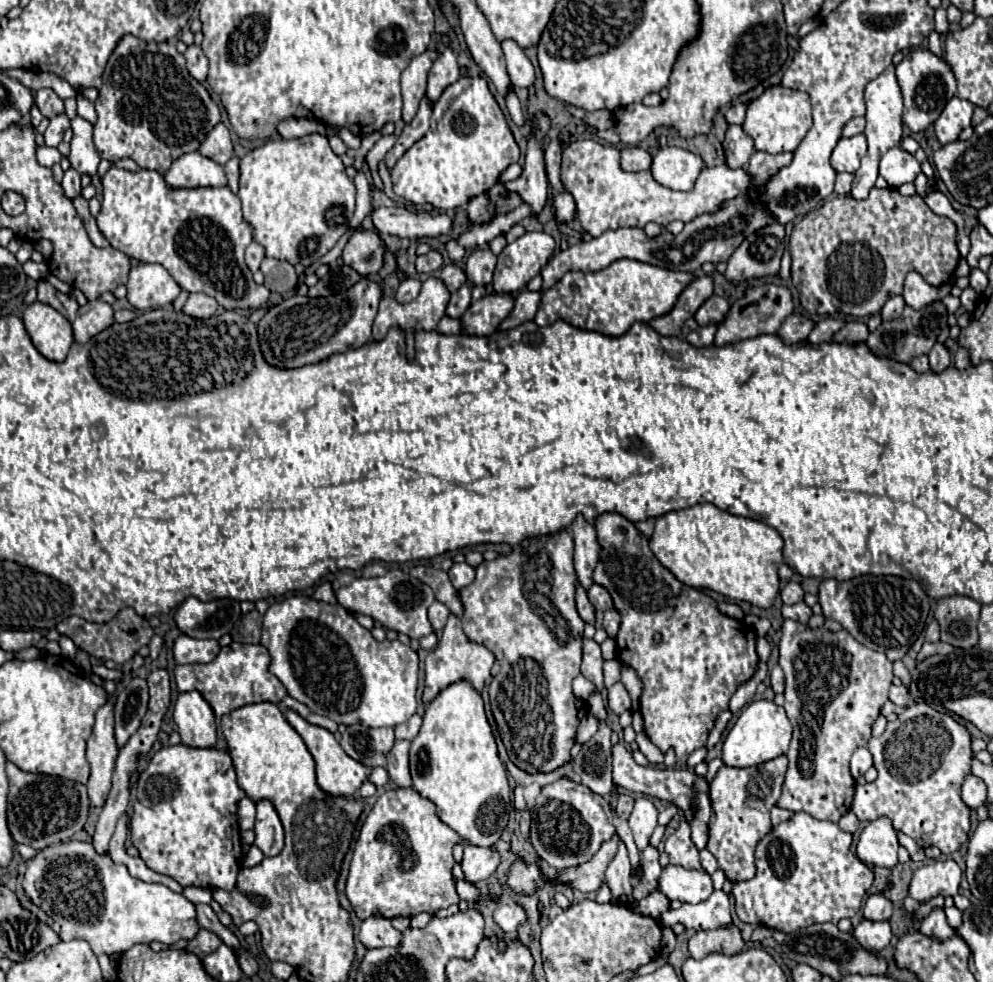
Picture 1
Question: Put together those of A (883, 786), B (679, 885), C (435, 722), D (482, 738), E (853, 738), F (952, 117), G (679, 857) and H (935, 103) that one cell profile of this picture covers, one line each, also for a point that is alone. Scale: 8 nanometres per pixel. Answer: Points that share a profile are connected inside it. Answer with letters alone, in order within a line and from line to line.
A
B
C D
E
F
G
H

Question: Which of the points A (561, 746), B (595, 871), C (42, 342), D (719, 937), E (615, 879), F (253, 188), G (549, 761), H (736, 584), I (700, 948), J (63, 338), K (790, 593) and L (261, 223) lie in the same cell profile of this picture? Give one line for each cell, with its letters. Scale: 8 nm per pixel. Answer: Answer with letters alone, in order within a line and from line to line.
A G
B
C J
D I
E
F L
H
K

